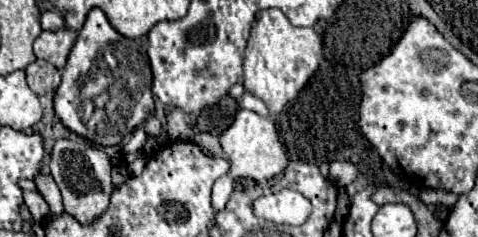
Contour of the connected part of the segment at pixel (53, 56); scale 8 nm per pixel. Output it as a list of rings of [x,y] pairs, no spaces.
[[[57,29],[57,31],[41,31],[35,41],[35,55],[37,59],[51,61],[59,71],[65,67],[69,51],[77,39],[77,33],[71,29]]]

